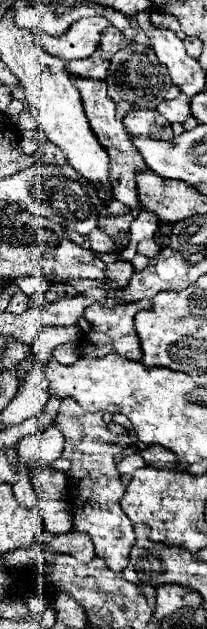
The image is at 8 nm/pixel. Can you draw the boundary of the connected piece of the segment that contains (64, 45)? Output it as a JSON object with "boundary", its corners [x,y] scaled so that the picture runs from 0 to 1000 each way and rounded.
{"boundary":[[[440,25],[343,38],[333,48],[295,57],[227,57],[198,48],[150,48],[150,54],[256,89],[295,95],[353,95],[353,92],[440,89],[478,70],[478,57],[498,45],[517,45],[527,38],[536,35],[507,25]]]}

